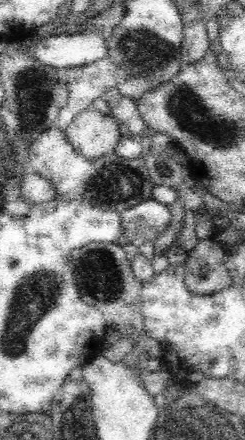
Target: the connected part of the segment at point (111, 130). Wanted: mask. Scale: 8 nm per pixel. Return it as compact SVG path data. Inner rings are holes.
M94 108L76 114L64 131L73 149L87 159L113 153L122 136L116 118Z

